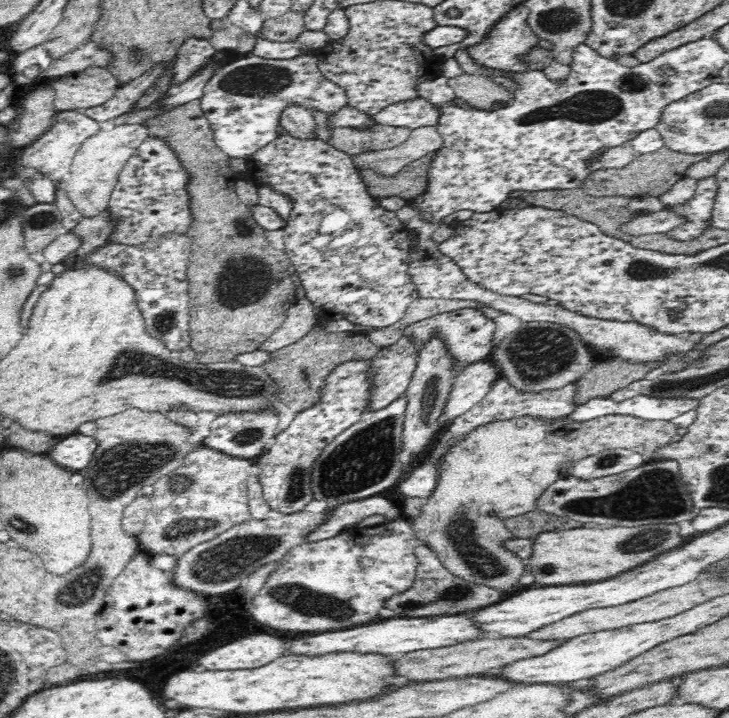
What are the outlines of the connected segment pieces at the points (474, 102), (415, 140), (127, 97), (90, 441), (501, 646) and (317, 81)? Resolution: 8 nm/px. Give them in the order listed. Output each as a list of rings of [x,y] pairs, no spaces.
[[[463,72],[460,76],[447,79],[447,81],[456,98],[483,111],[506,107],[515,98],[506,87],[492,81],[490,77]]]
[[[425,126],[412,129],[409,137],[394,148],[366,151],[351,155],[355,167],[371,168],[382,176],[394,176],[410,162],[442,148],[443,138],[436,126]]]
[[[162,64],[156,65],[136,80],[118,88],[115,96],[108,103],[83,109],[82,112],[96,122],[104,122],[104,120],[123,115],[128,110],[132,110],[132,106],[136,104],[136,101],[143,96],[148,88],[152,88],[156,84],[160,74],[164,74],[164,65]]]
[[[74,434],[74,436],[68,435],[68,438],[62,438],[58,444],[54,444],[48,453],[60,467],[80,472],[92,460],[96,446],[98,444],[94,438]]]
[[[484,638],[484,640],[474,640],[474,642],[462,642],[458,646],[446,646],[438,650],[418,650],[412,654],[406,654],[404,658],[398,658],[394,664],[394,673],[400,676],[412,678],[412,680],[433,680],[456,679],[456,676],[489,676],[490,670],[502,670],[504,666],[512,664],[524,658],[540,656],[546,654],[548,650],[554,650],[556,646],[562,646],[566,640],[532,640],[532,638]]]
[[[248,54],[216,69],[201,99],[201,109],[209,120],[215,143],[234,158],[246,158],[278,138],[280,112],[290,104],[331,114],[347,105],[347,95],[341,86],[322,74],[319,61],[312,54],[282,59]]]

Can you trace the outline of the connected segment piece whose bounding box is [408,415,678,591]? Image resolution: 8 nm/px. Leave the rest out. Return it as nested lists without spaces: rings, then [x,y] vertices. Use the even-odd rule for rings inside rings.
[[[606,415],[595,418],[594,420],[586,420],[584,422],[576,422],[571,419],[571,416],[564,416],[563,418],[558,418],[558,420],[555,420],[554,418],[554,420],[550,420],[550,422],[545,422],[545,420],[540,420],[533,416],[522,416],[522,418],[498,420],[498,422],[488,423],[489,424],[480,426],[472,433],[464,436],[464,440],[460,440],[456,446],[452,446],[452,448],[448,450],[448,454],[444,454],[443,462],[438,466],[438,482],[436,482],[436,490],[432,492],[432,496],[428,496],[428,498],[425,499],[420,514],[418,514],[416,518],[408,518],[408,520],[414,529],[414,533],[416,533],[416,537],[422,540],[424,545],[430,547],[437,554],[437,557],[440,559],[440,562],[444,565],[446,570],[468,582],[478,582],[484,586],[489,586],[499,591],[514,590],[514,588],[518,588],[518,580],[520,580],[520,576],[522,576],[524,570],[526,570],[526,566],[524,566],[524,562],[520,560],[520,557],[518,557],[516,553],[510,551],[510,549],[504,547],[504,542],[506,542],[506,540],[512,540],[512,538],[516,537],[504,524],[506,518],[520,516],[520,514],[526,514],[527,512],[532,512],[532,510],[536,510],[536,500],[538,500],[540,494],[542,494],[552,482],[556,482],[556,480],[562,478],[571,463],[576,462],[581,458],[586,458],[588,455],[593,455],[608,449],[630,449],[642,455],[646,462],[651,462],[655,460],[656,449],[673,443],[678,439],[678,427],[672,423],[672,421],[644,420],[630,415]]]

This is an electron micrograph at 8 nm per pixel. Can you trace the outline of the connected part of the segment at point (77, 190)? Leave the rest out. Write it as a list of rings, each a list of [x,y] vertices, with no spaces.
[[[120,124],[108,131],[99,130],[85,140],[74,155],[67,179],[61,184],[80,216],[92,218],[108,209],[111,192],[124,162],[135,153],[146,137],[148,127],[145,124]]]

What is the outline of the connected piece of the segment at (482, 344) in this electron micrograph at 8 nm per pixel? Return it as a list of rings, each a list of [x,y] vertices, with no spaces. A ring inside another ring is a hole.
[[[464,308],[444,314],[437,314],[421,322],[416,322],[406,326],[402,335],[407,335],[411,338],[415,348],[420,352],[420,348],[437,334],[442,339],[445,349],[448,350],[448,355],[454,359],[454,375],[460,370],[460,367],[466,367],[473,363],[487,361],[493,354],[496,346],[492,344],[496,324],[490,318],[486,318],[484,313],[474,308]]]

